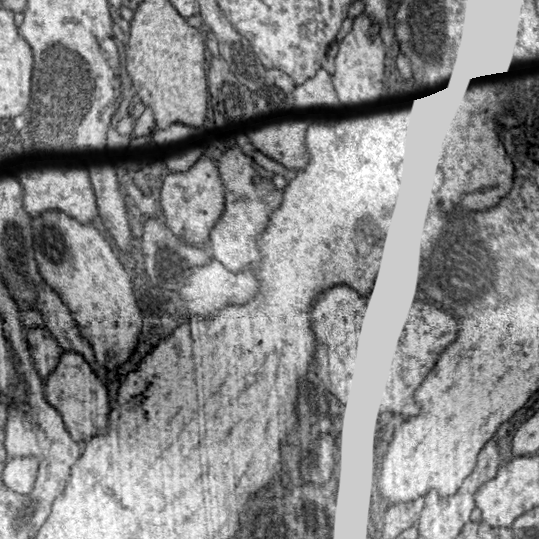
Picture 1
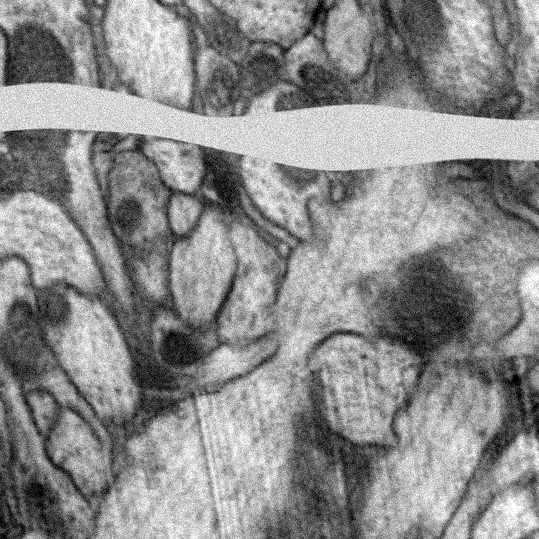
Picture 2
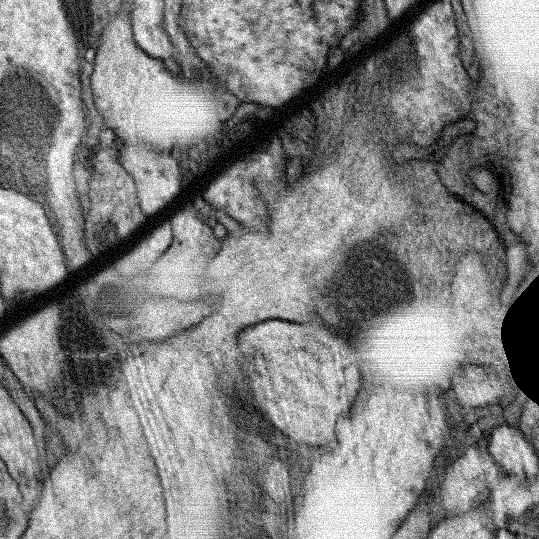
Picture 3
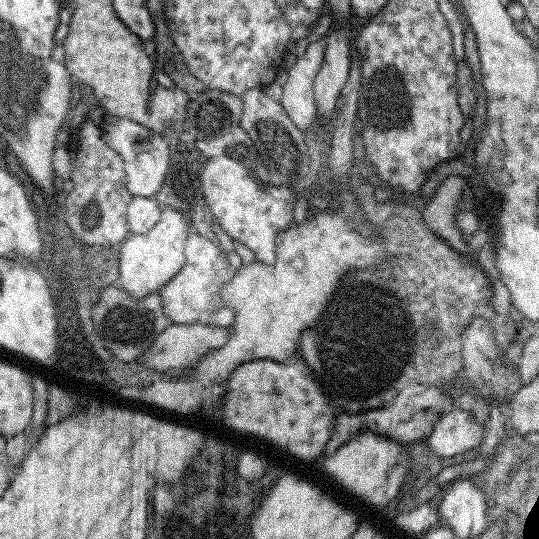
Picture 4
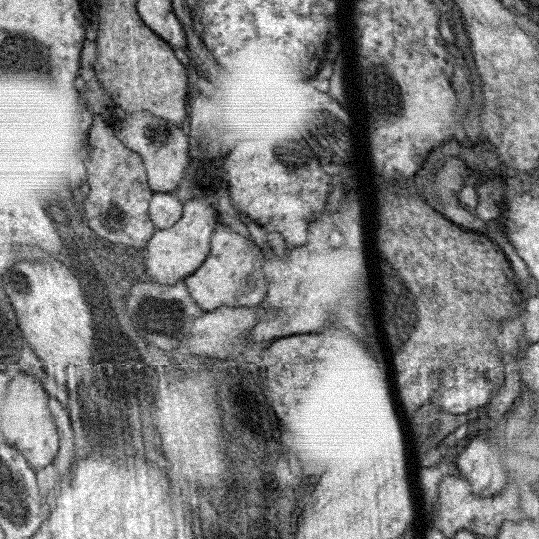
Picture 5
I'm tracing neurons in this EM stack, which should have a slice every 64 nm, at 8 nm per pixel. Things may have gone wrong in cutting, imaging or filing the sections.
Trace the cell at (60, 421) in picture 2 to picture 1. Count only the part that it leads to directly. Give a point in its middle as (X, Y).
(71, 387)

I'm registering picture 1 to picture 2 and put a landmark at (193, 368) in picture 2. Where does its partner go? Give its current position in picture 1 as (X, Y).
(188, 285)

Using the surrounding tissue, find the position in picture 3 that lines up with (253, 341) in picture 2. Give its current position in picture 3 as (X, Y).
(177, 303)

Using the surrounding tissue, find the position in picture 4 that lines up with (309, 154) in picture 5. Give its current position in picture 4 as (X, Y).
(258, 162)

